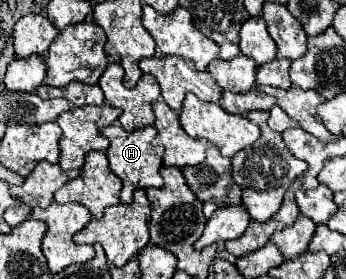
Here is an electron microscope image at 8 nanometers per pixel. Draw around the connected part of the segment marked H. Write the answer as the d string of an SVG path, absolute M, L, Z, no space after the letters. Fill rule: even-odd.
M108 125L100 133L106 139L110 139L110 147L108 147L106 155L108 155L110 169L122 179L122 185L124 185L122 193L120 193L122 203L130 203L132 201L132 193L136 189L148 189L148 187L160 187L160 185L164 185L160 173L158 173L160 167L162 167L164 147L162 145L152 145L152 141L156 137L156 129L154 127L124 131L120 125Z

